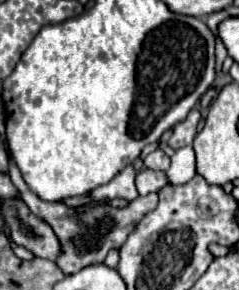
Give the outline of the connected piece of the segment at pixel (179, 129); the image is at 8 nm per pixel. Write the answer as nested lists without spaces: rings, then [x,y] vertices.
[[[193,108],[193,110],[187,114],[187,118],[185,118],[183,122],[175,124],[173,136],[169,138],[167,144],[169,144],[173,150],[179,150],[179,148],[183,148],[183,146],[189,146],[189,144],[193,142],[195,134],[197,134],[199,120],[201,120],[201,114],[199,114],[197,108]]]

